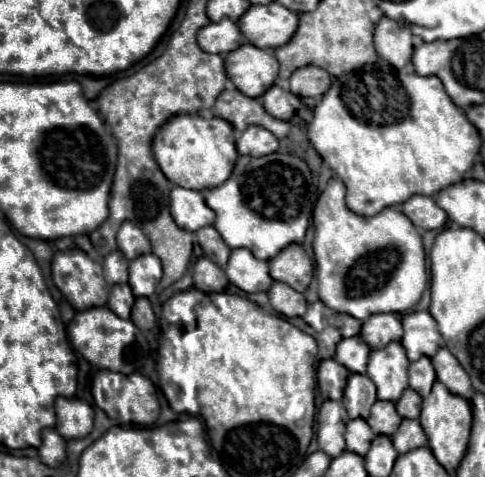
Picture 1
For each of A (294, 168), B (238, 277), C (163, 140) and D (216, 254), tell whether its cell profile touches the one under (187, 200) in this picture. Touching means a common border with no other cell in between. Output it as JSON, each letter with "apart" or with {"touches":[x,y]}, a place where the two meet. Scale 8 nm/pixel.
{"A":{"touches":[209,207]},"B":"apart","C":{"touches":[187,188]},"D":{"touches":[202,226]}}

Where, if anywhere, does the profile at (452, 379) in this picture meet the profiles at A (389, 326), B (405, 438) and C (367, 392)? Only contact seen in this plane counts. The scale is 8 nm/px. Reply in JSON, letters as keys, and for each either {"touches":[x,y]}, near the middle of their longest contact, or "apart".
{"A":"apart","B":"apart","C":"apart"}

